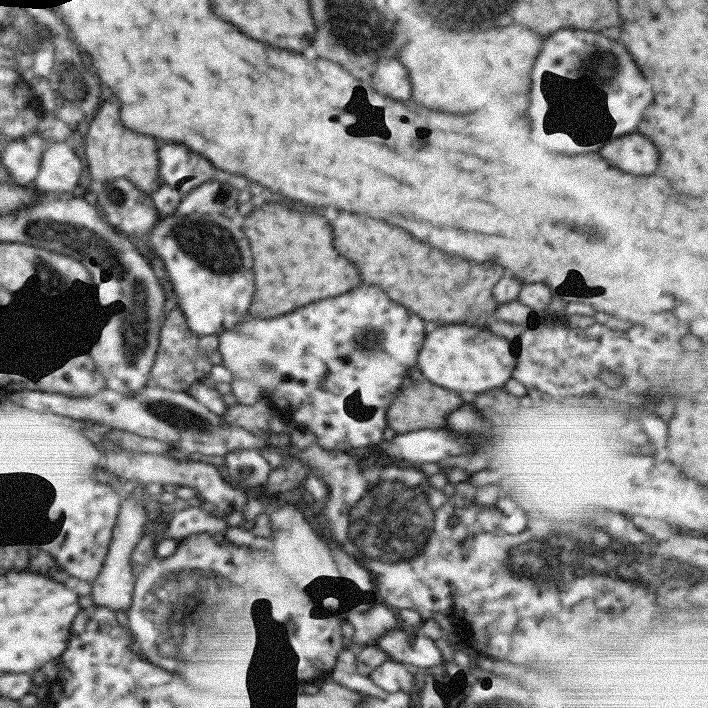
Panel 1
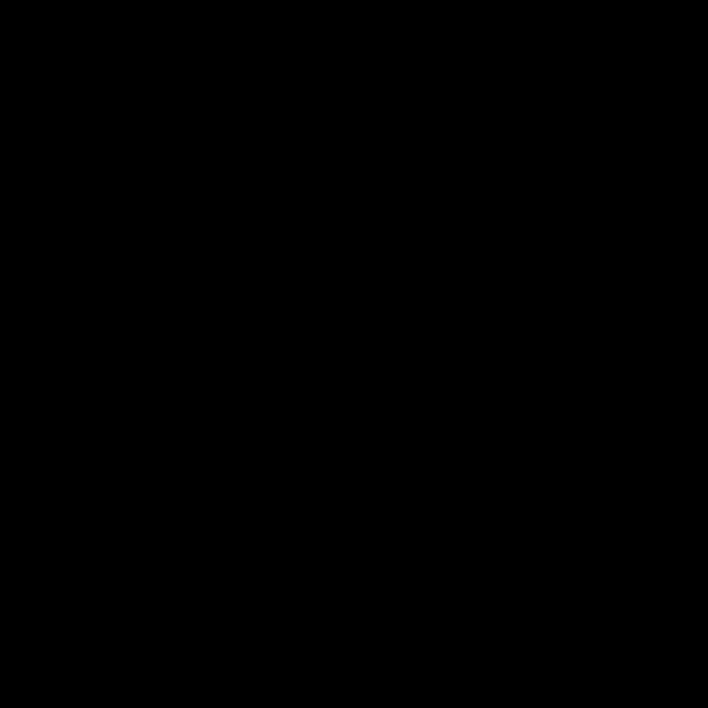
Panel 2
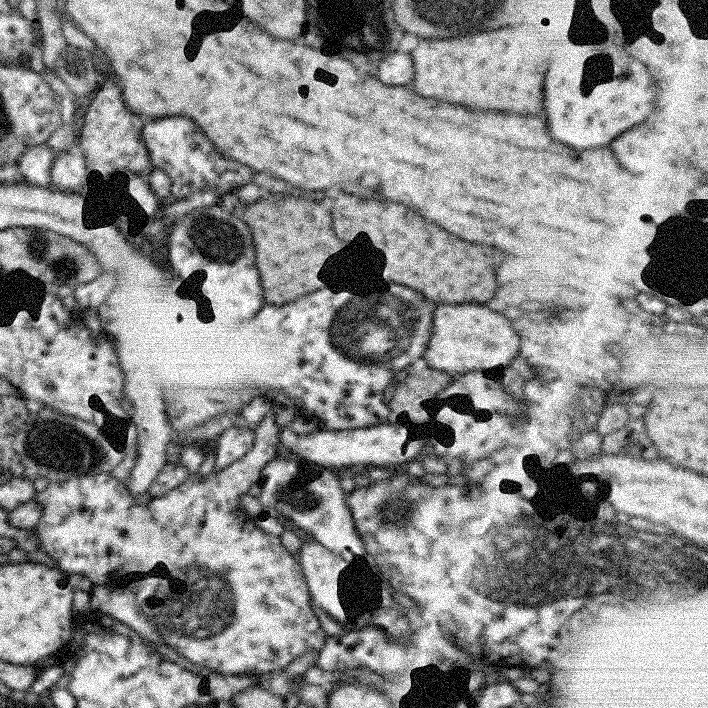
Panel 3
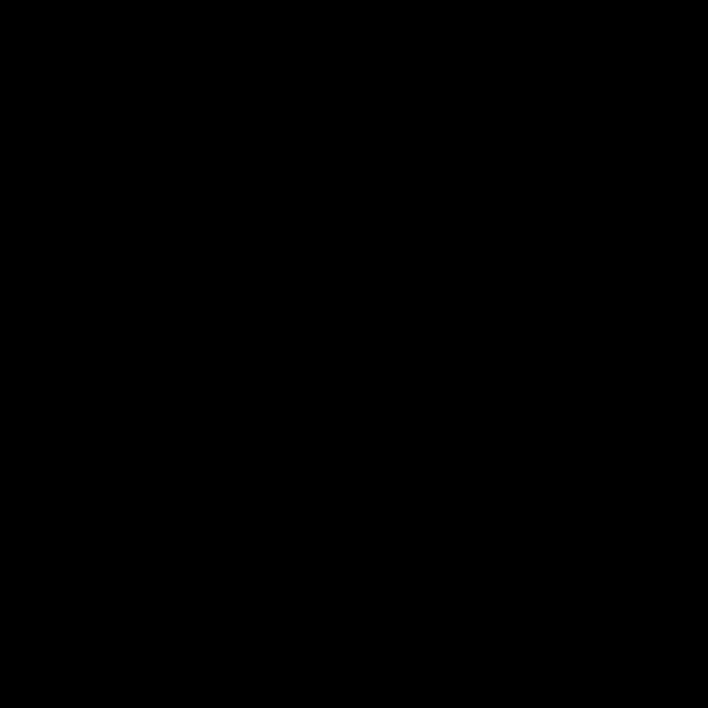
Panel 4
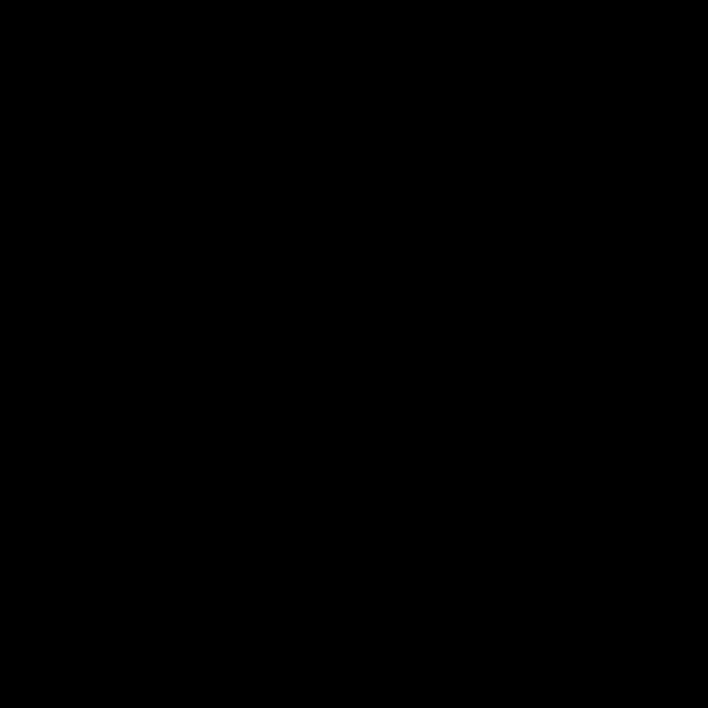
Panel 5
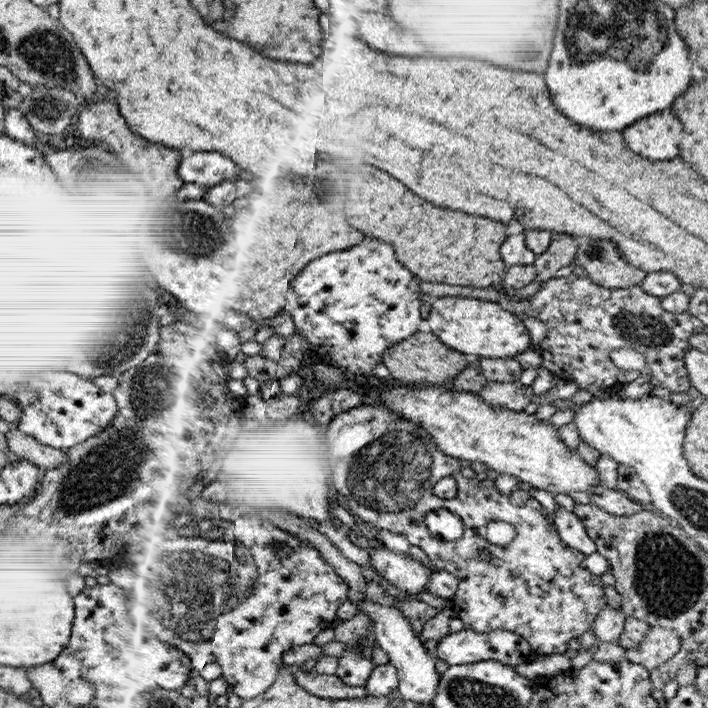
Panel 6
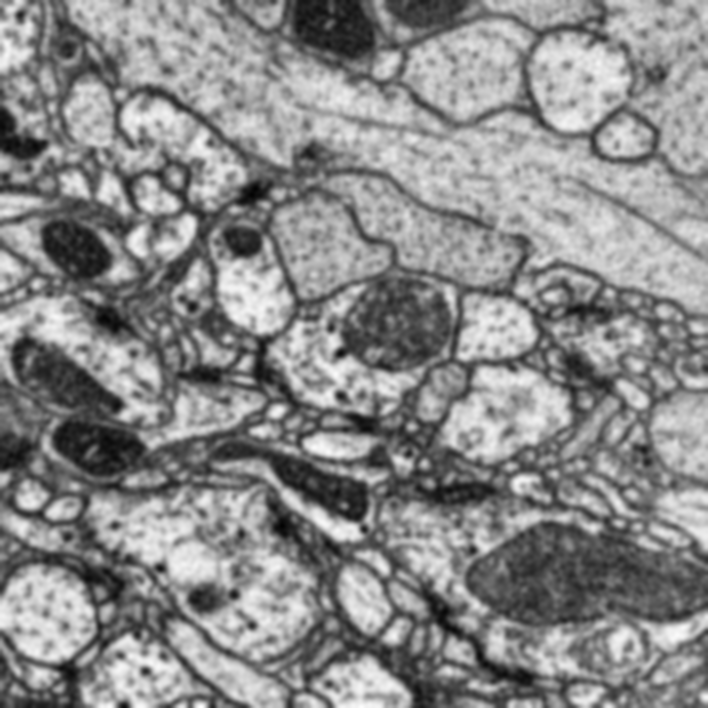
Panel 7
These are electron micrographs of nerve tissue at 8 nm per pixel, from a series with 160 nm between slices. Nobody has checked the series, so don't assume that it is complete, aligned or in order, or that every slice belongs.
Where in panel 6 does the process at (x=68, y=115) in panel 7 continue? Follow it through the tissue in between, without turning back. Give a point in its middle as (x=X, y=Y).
(x=155, y=165)

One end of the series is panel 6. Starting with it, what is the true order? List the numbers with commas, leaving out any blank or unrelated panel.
6, 1, 3, 7

